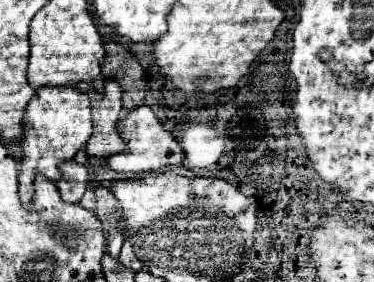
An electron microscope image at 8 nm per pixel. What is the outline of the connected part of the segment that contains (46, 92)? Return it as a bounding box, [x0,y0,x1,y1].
[17,87,92,207]

